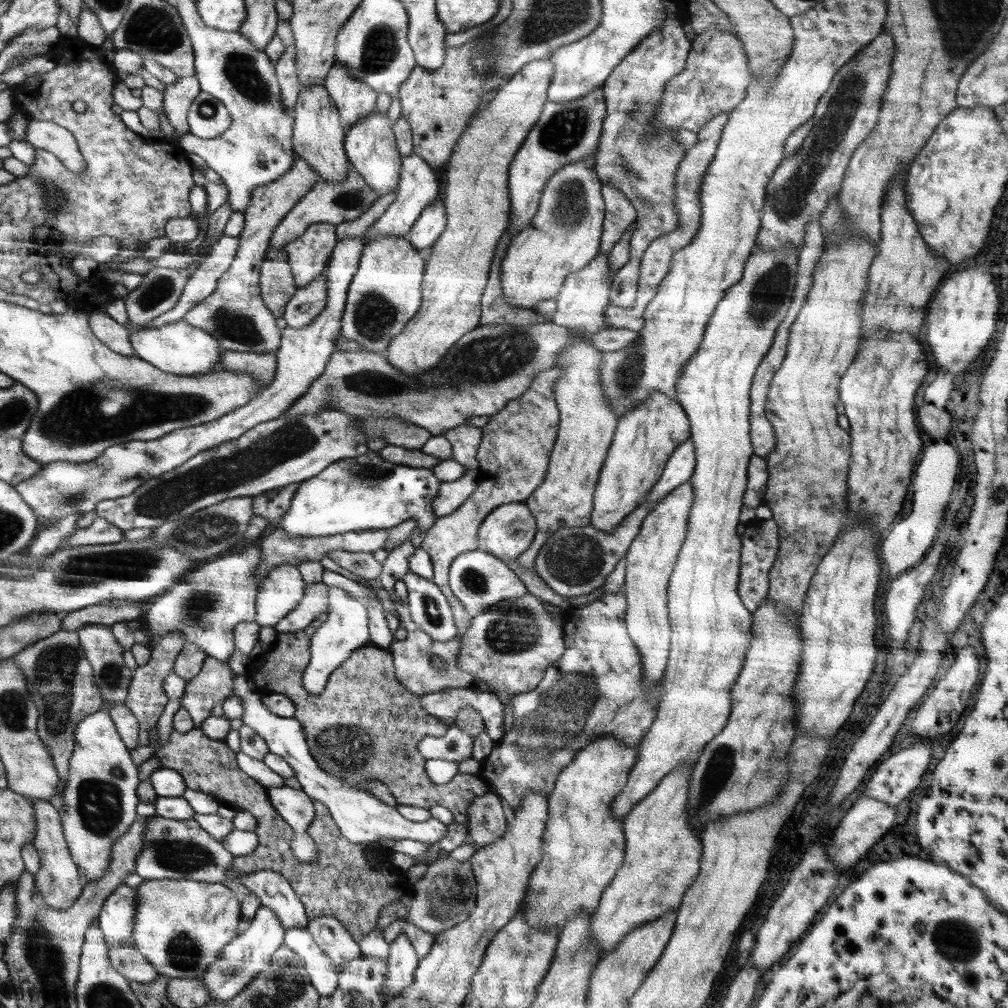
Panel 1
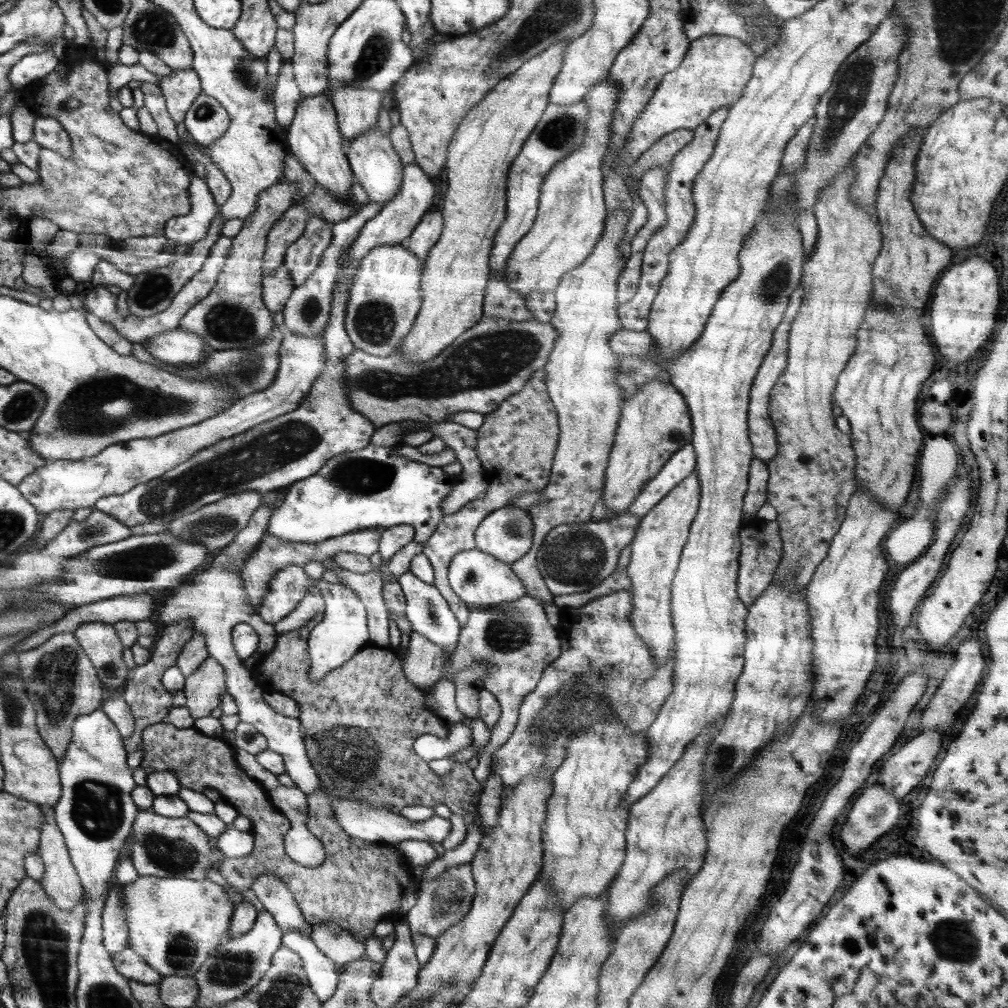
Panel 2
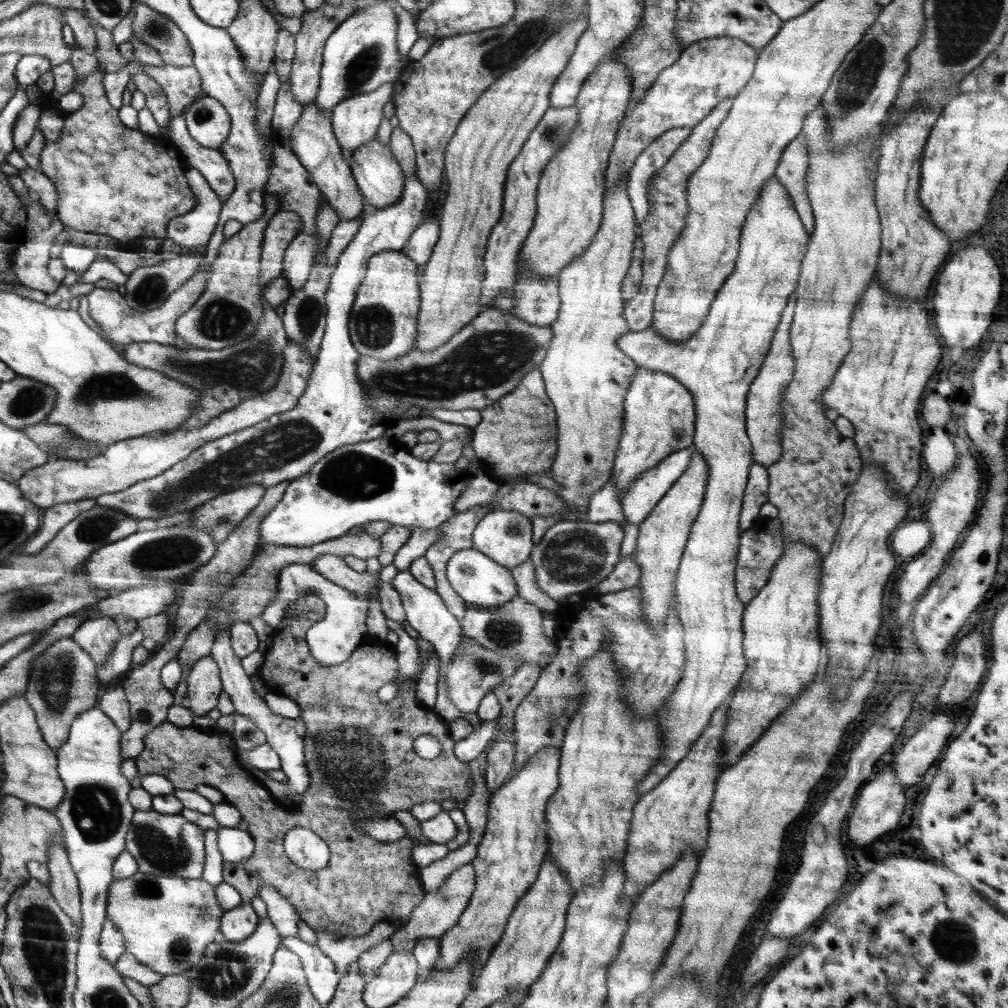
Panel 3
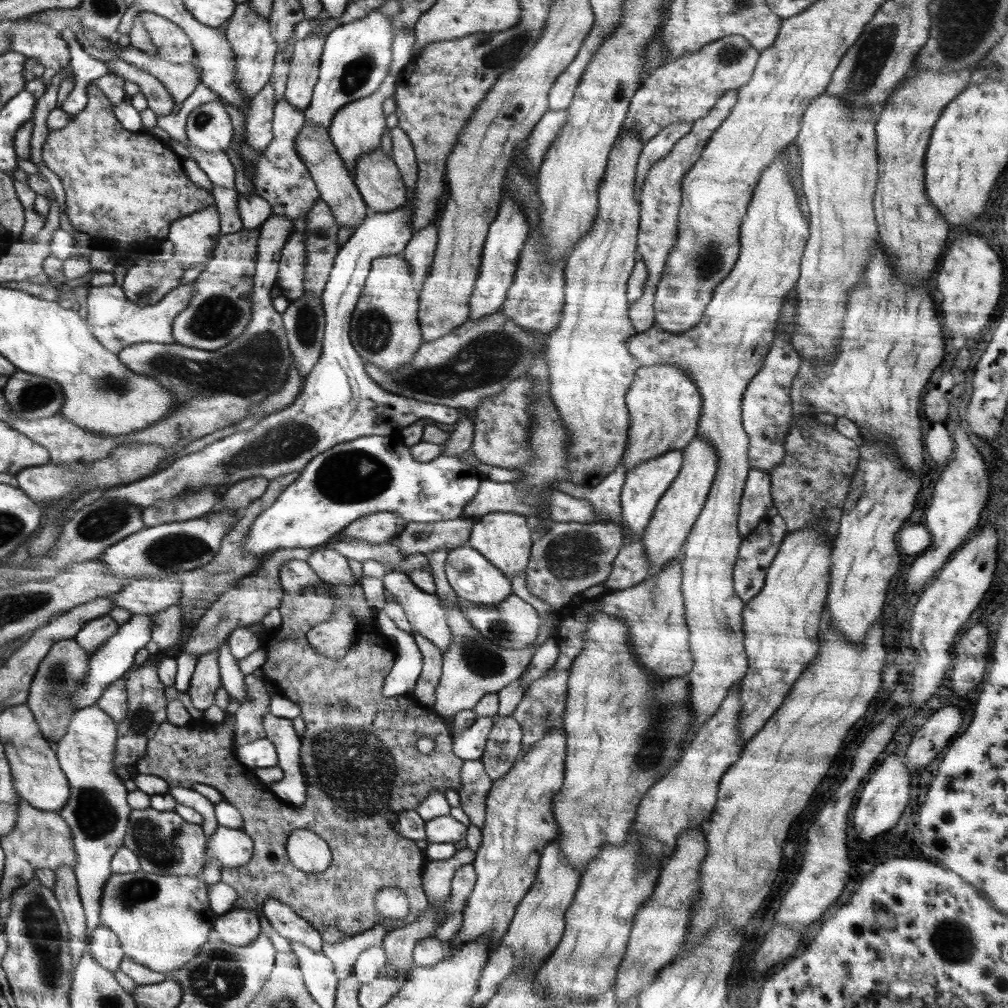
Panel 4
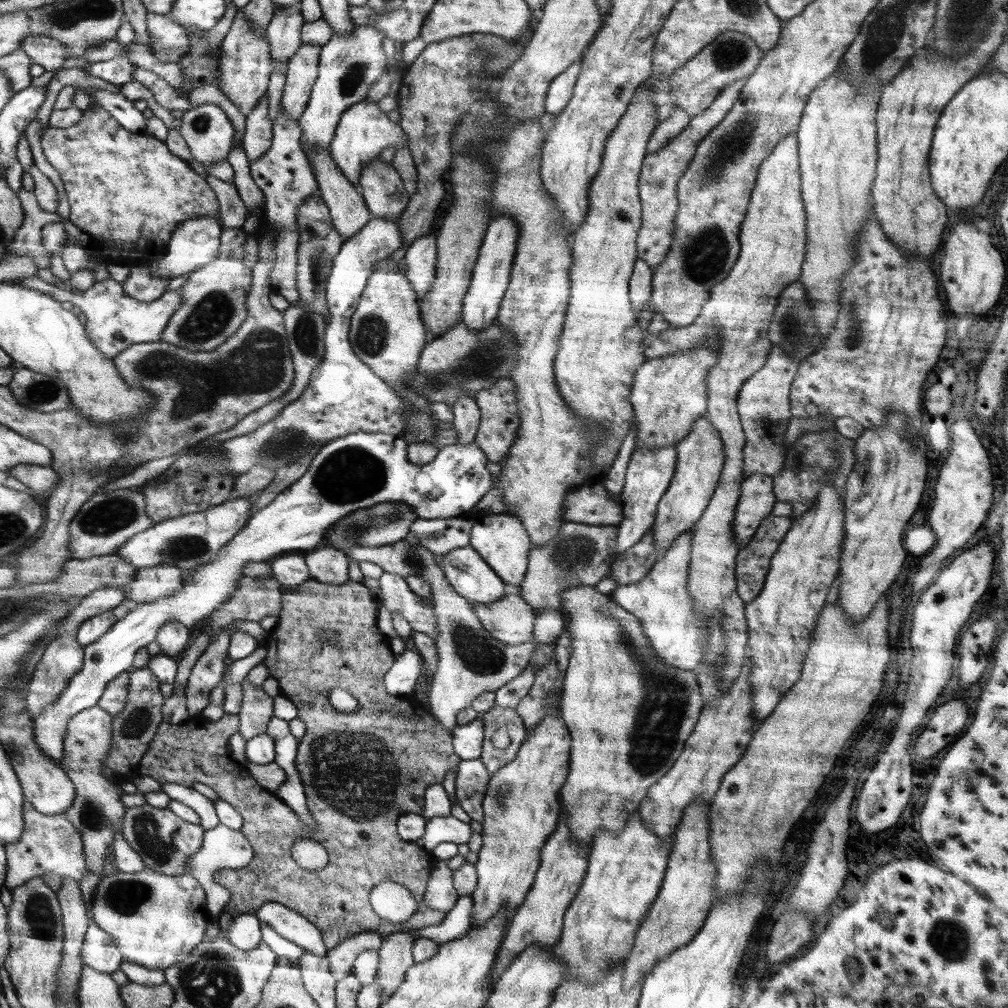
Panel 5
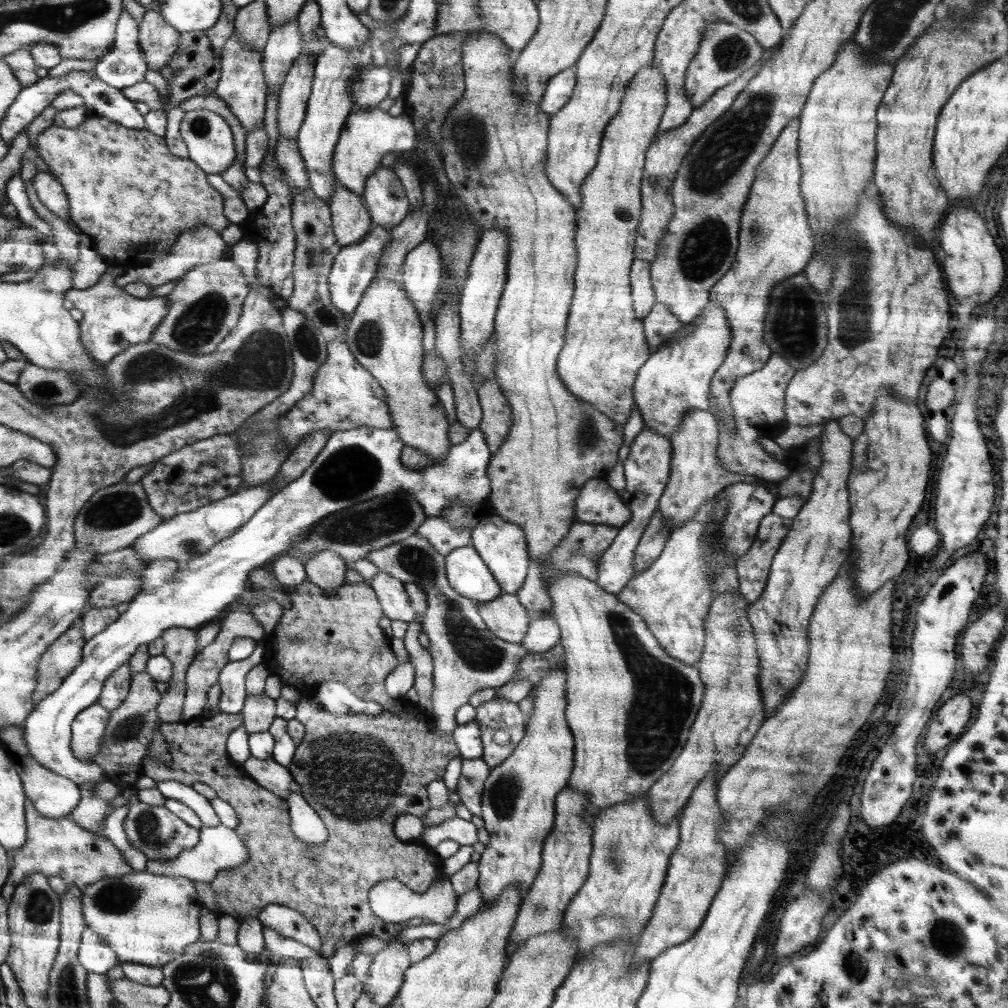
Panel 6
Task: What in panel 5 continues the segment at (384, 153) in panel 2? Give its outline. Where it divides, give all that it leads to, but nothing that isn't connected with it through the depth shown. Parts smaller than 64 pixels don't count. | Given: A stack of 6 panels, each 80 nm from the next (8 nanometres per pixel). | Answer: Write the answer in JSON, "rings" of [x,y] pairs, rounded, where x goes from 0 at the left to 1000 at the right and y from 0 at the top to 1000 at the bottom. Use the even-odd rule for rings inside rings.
{"rings":[[[376,157],[359,168],[355,188],[367,213],[379,218],[395,218],[407,197],[393,168]]]}

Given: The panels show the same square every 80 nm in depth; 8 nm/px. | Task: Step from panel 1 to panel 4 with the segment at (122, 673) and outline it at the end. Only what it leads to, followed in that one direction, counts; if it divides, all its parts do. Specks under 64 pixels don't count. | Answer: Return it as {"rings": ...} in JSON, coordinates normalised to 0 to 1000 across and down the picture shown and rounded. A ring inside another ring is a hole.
{"rings":[[[101,610],[93,616],[87,616],[75,630],[75,638],[83,645],[87,645],[87,650],[95,648],[117,626],[117,619],[109,611]]]}

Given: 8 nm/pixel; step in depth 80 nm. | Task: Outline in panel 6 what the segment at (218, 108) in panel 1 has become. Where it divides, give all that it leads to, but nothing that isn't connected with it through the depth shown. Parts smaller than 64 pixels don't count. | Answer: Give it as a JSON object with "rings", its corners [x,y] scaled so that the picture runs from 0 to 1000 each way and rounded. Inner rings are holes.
{"rings":[[[206,108],[189,109],[182,116],[178,128],[187,148],[187,157],[205,173],[220,173],[233,161],[232,136],[221,114]]]}

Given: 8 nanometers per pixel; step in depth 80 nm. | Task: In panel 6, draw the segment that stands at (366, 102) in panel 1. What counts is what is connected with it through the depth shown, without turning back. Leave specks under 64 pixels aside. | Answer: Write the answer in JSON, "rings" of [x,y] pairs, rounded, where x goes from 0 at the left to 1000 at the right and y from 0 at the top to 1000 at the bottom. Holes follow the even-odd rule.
{"rings":[[[375,106],[349,109],[337,130],[333,149],[331,149],[331,174],[337,185],[359,195],[363,180],[373,171],[373,168],[379,165],[379,157],[389,150],[407,150],[413,145],[413,140],[413,130],[402,111],[389,115],[385,110]]]}

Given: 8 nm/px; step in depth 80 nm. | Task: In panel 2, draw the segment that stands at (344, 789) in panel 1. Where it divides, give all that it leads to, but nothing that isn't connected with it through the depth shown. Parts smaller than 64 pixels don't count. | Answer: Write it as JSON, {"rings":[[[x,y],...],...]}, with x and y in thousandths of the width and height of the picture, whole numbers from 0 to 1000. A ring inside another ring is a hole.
{"rings":[[[204,561],[196,565],[190,572],[176,583],[175,589],[168,589],[163,597],[153,607],[153,614],[161,623],[171,620],[172,617],[188,615],[192,628],[198,627],[205,635],[208,652],[222,663],[222,675],[225,677],[224,688],[232,692],[236,700],[236,710],[240,716],[249,718],[254,724],[265,732],[265,743],[279,748],[284,762],[284,769],[290,772],[302,788],[308,789],[316,786],[315,770],[308,758],[305,749],[303,734],[298,726],[296,712],[282,710],[270,704],[261,694],[261,687],[256,684],[254,675],[249,667],[241,661],[240,655],[235,651],[230,639],[230,626],[237,617],[250,619],[254,625],[262,625],[270,637],[275,638],[277,628],[262,617],[258,610],[249,604],[243,581],[239,572],[239,565],[230,563],[210,563]],[[341,790],[341,793],[339,791],[329,791],[328,799],[333,813],[345,829],[376,838],[392,838],[405,833],[438,836],[440,831],[446,827],[448,821],[445,813],[440,813],[435,809],[428,810],[425,813],[419,815],[413,815],[396,809],[389,803],[368,801],[357,793],[349,793],[343,790]]]}

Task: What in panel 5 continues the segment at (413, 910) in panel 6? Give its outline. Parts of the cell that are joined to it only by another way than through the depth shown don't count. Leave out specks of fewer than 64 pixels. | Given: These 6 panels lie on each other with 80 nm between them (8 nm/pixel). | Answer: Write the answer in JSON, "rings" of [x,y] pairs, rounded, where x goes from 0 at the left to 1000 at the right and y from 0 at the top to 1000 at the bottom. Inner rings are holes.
{"rings":[[[434,853],[423,878],[421,899],[425,903],[438,903],[444,907],[454,892],[455,887],[449,878],[449,864],[442,854]],[[388,873],[373,878],[366,887],[366,894],[375,910],[391,916],[407,913],[418,902],[407,883]]]}

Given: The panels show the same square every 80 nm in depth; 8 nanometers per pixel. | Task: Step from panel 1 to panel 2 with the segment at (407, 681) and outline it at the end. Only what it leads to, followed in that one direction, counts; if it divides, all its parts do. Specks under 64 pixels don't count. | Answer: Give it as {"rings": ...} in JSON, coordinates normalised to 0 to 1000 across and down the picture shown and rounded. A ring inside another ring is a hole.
{"rings":[[[409,626],[407,639],[403,647],[393,644],[399,655],[401,672],[413,683],[431,684],[431,680],[439,672],[440,647],[419,629]]]}

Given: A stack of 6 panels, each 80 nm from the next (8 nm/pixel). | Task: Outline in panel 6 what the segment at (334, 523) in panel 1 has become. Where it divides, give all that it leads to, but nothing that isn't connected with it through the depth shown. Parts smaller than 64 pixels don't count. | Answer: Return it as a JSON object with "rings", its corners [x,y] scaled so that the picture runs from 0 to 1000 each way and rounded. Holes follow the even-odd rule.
{"rings":[[[353,424],[348,427],[329,430],[321,444],[314,450],[310,460],[294,475],[287,478],[282,484],[272,489],[230,532],[212,541],[205,549],[191,554],[184,563],[178,563],[163,581],[151,587],[139,587],[129,597],[127,604],[115,616],[108,620],[99,630],[86,635],[82,642],[82,656],[75,662],[55,688],[44,692],[35,700],[34,706],[26,712],[24,732],[27,743],[35,752],[35,756],[60,768],[71,776],[87,778],[87,776],[101,777],[105,775],[103,764],[99,760],[81,757],[74,751],[71,743],[70,720],[74,712],[87,701],[95,699],[101,690],[102,680],[119,661],[126,659],[140,640],[147,640],[160,632],[167,623],[196,624],[200,618],[206,617],[224,605],[241,588],[246,579],[247,568],[262,562],[272,552],[290,544],[296,538],[301,538],[305,528],[326,510],[347,504],[355,498],[363,498],[373,493],[381,493],[386,488],[393,487],[394,491],[410,492],[420,504],[423,513],[435,513],[441,504],[448,501],[470,502],[474,498],[483,496],[487,489],[487,478],[483,473],[483,462],[487,455],[481,433],[475,424],[468,427],[464,435],[453,441],[448,441],[438,457],[417,466],[403,465],[398,459],[398,448],[402,440],[397,437],[391,426],[373,426],[369,424]]]}

